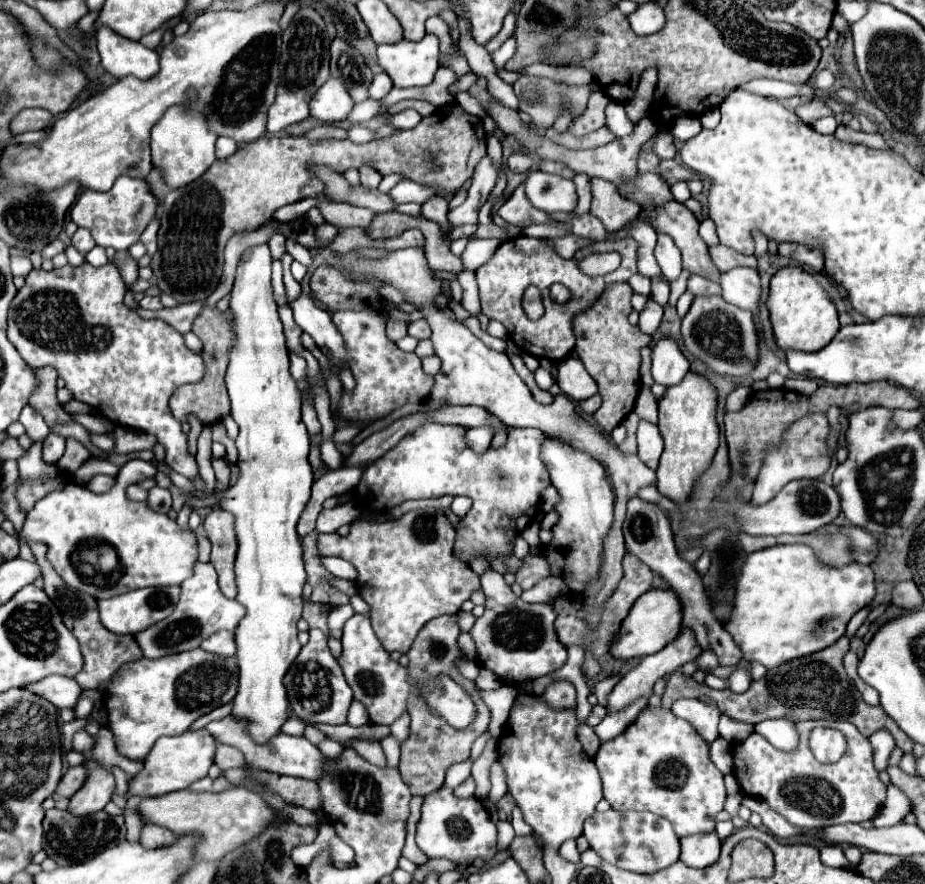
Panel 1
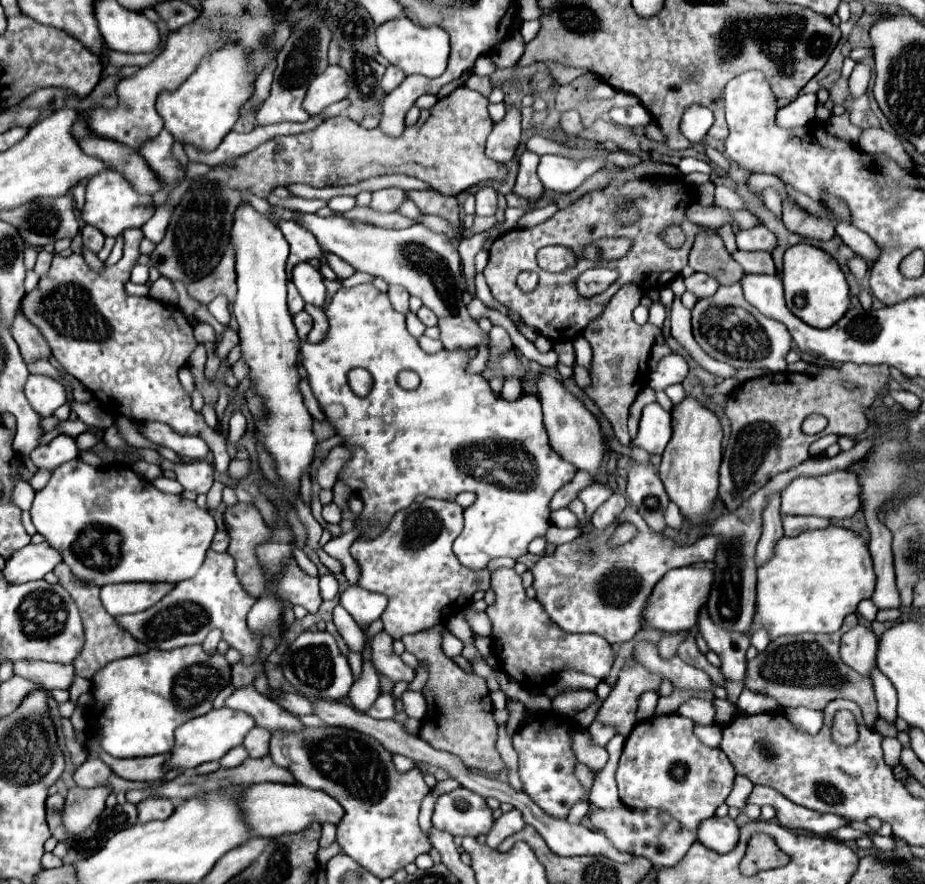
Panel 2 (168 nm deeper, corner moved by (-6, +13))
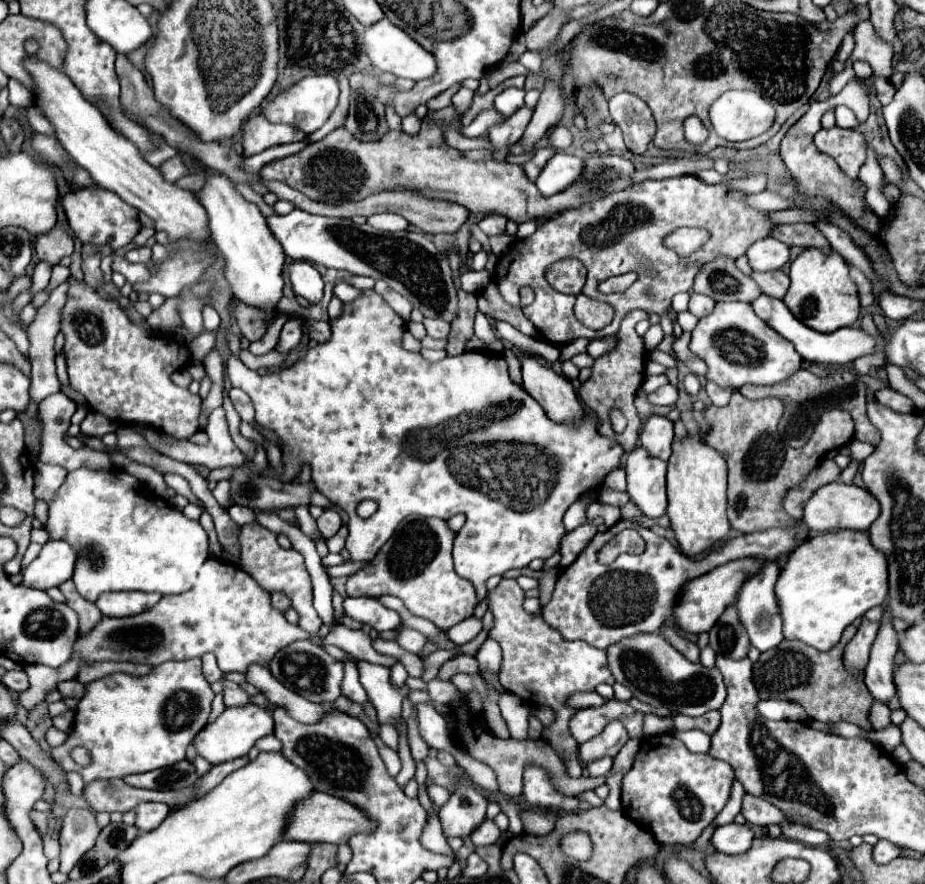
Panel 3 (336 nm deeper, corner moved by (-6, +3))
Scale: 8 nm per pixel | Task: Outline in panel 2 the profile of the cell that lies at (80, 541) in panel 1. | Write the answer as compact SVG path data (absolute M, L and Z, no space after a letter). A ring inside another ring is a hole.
M81 459L67 461L51 473L47 487L35 495L31 517L37 533L59 549L63 563L69 565L75 577L97 587L125 581L179 583L191 579L199 571L215 535L215 519L207 509L197 507L195 501L181 495L159 493L151 481L143 481L143 477L123 463L91 467Z

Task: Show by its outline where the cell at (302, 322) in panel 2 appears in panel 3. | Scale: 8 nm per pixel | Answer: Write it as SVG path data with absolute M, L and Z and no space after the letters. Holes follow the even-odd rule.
M311 321L311 327L309 327L309 339L315 339L317 343L325 343L331 335L331 329L329 329L329 323L325 321Z

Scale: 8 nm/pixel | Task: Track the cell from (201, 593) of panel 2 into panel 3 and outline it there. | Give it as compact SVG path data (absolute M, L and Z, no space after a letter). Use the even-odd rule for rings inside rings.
M211 557L203 563L197 585L193 585L193 589L179 595L165 595L151 611L139 613L135 617L103 617L91 633L87 633L85 637L77 637L75 653L71 661L63 667L52 669L45 665L25 664L23 668L30 685L29 689L19 693L17 705L27 711L35 709L41 701L45 701L47 693L57 689L61 681L75 679L79 659L113 659L159 665L165 661L201 657L203 653L213 651L217 657L217 665L223 673L247 673L253 663L267 667L279 649L299 639L309 639L315 645L321 643L317 635L303 631L299 625L287 623L283 613L271 607L269 593L263 591L255 583L255 579L251 579L251 575L247 575L239 565Z

